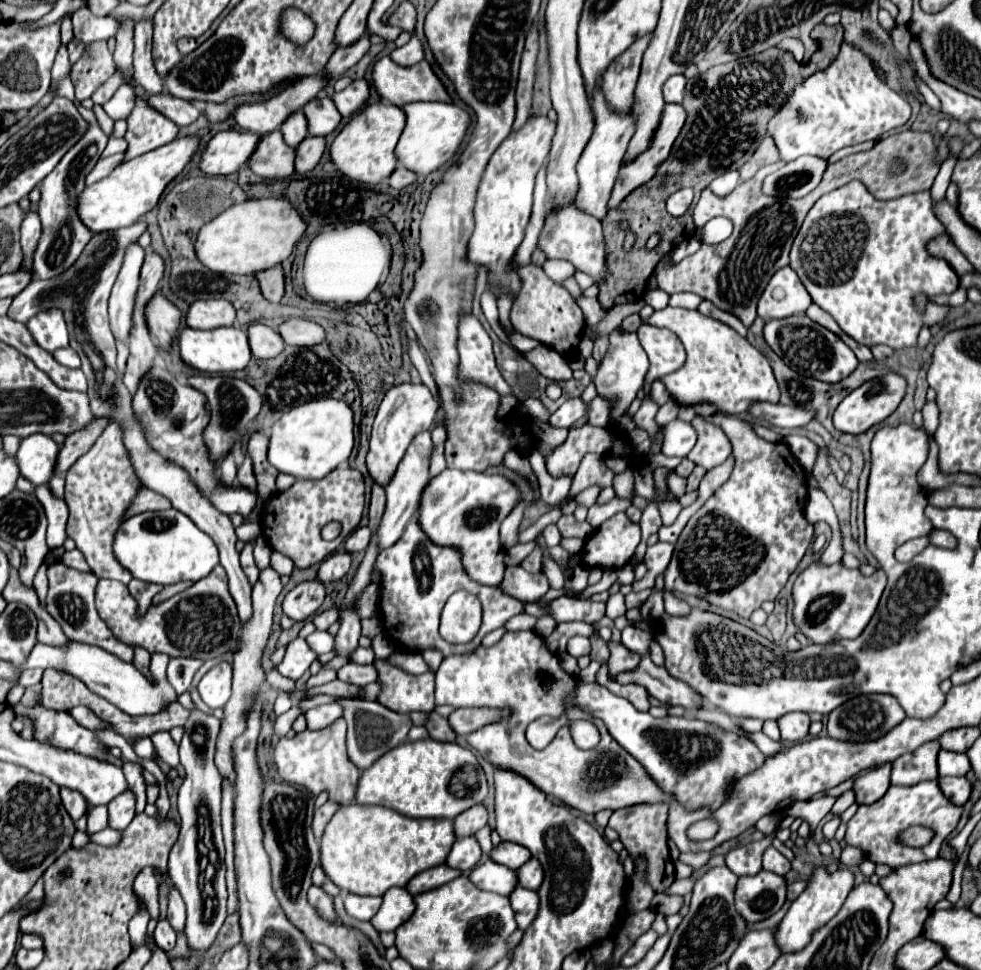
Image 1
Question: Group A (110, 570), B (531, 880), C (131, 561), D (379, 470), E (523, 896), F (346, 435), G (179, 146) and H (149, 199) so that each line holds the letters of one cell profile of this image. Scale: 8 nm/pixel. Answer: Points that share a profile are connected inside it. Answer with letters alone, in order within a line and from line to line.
A
B
C
D
E
F
G H

